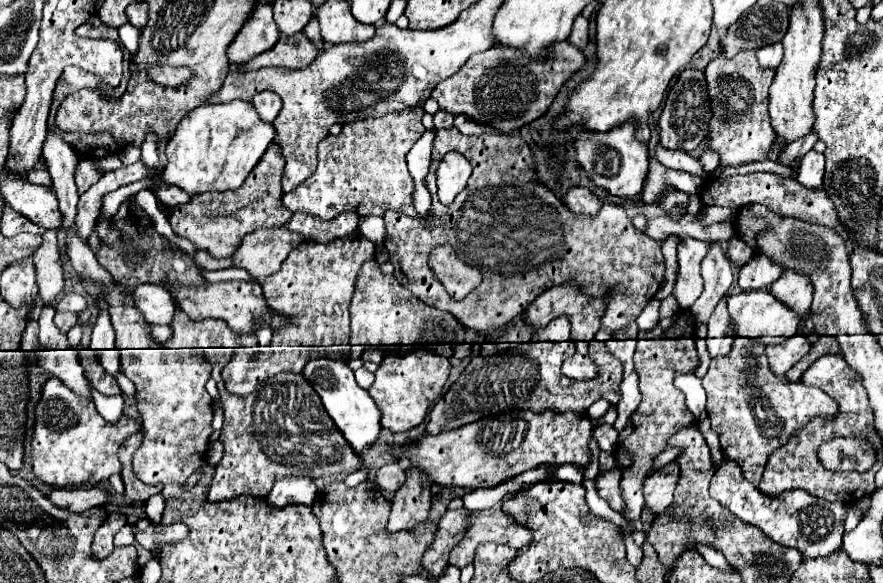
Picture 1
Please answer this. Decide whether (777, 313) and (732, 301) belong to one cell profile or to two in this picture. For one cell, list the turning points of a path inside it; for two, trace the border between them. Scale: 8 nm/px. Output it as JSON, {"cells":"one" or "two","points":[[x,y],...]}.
{"cells":"one","points":[[739,318]]}

